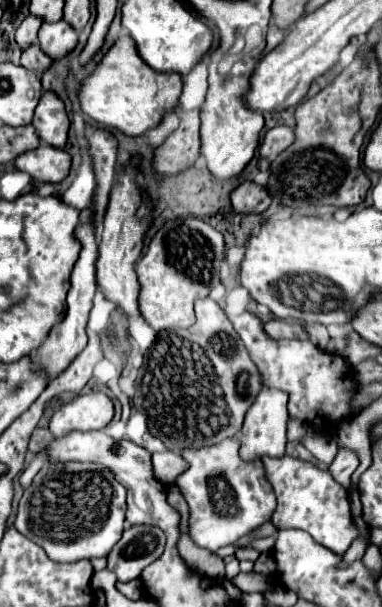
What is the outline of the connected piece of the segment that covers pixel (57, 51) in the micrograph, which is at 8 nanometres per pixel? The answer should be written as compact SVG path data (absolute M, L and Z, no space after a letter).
M60 19L58 23L42 23L38 31L38 41L46 55L50 55L52 59L60 59L74 49L78 33L74 31L74 27L70 27L70 23Z

